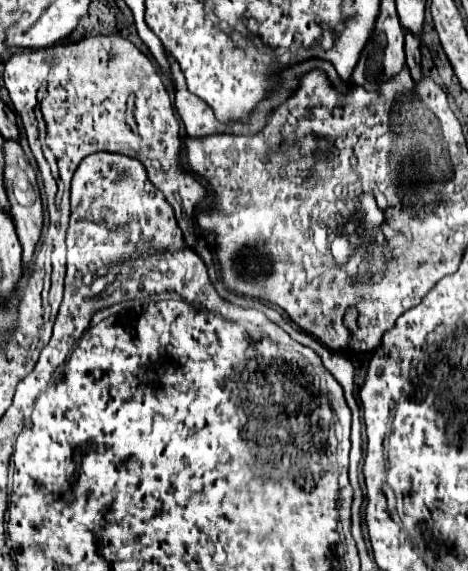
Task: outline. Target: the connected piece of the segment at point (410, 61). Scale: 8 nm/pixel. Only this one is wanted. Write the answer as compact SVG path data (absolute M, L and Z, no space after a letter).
M411 33L405 35L405 57L407 57L407 67L411 71L411 77L415 83L421 79L421 53L419 53L419 39L413 37Z

